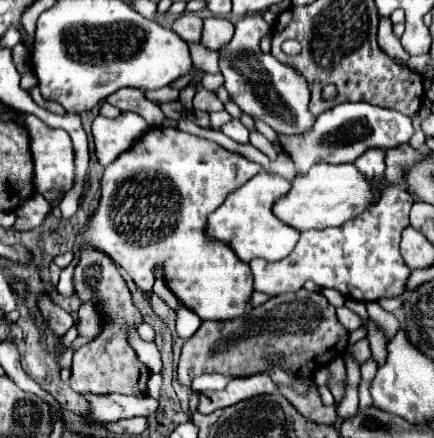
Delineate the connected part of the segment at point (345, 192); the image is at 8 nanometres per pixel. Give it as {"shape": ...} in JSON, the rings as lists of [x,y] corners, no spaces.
{"shape":[[[317,163],[309,173],[297,173],[291,181],[291,189],[273,205],[273,215],[285,225],[307,231],[339,227],[343,221],[361,213],[375,199],[375,189],[363,179],[355,165],[329,165]]]}

